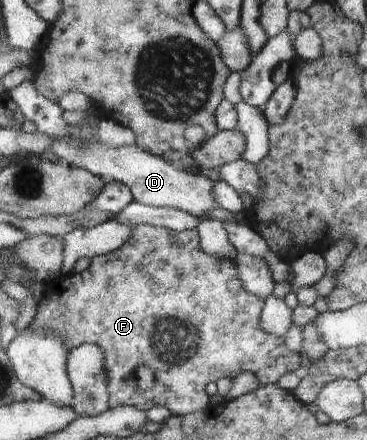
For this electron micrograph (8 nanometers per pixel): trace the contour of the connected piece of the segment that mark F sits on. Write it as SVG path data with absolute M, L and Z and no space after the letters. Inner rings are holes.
M138 225L133 230L132 238L122 248L104 256L95 256L87 271L81 273L75 272L71 275L62 274L47 283L47 289L43 296L43 304L38 308L36 320L32 322L32 326L37 331L45 333L50 331L62 333L67 338L67 347L70 349L82 346L84 343L94 343L100 345L105 350L112 407L132 405L147 412L155 406L163 406L169 408L174 415L189 415L196 411L208 409L212 405L210 396L206 393L206 386L210 382L216 382L216 380L223 378L231 378L235 381L237 376L240 376L242 373L251 372L257 376L260 386L266 386L277 384L276 382L280 382L280 378L284 374L296 372L302 366L300 354L292 352L291 348L287 347L284 338L271 335L261 327L261 316L263 315L264 307L265 300L259 299L246 290L236 260L223 259L208 254L202 248L201 238L197 230L176 232L154 225ZM141 366L151 368L156 375L157 383L152 390L143 391L133 385L135 370Z

